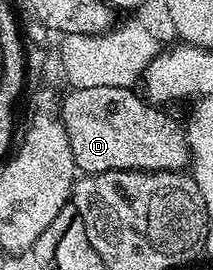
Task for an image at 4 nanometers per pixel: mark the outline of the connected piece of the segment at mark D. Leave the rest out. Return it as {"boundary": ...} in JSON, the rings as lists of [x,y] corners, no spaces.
{"boundary":[[[87,87],[86,89],[73,88],[68,92],[69,96],[63,97],[60,106],[60,117],[66,126],[66,138],[70,138],[70,150],[74,154],[74,162],[81,173],[91,174],[94,172],[113,172],[114,170],[134,170],[135,172],[178,172],[187,169],[190,164],[190,153],[188,150],[188,133],[185,125],[180,124],[172,116],[167,116],[167,111],[161,110],[157,105],[149,102],[143,95],[137,94],[132,88],[111,87]]]}

